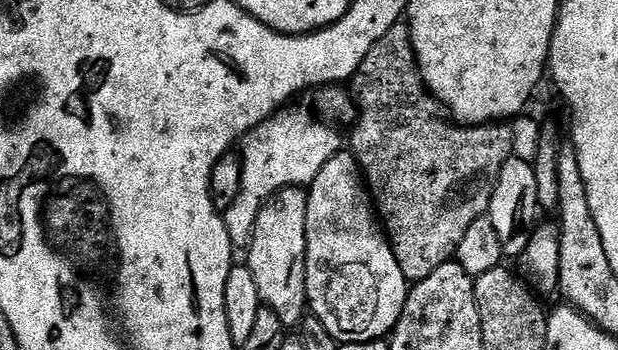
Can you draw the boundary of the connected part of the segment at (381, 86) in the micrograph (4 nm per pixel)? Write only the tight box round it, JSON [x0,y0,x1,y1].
[349,21,515,284]

